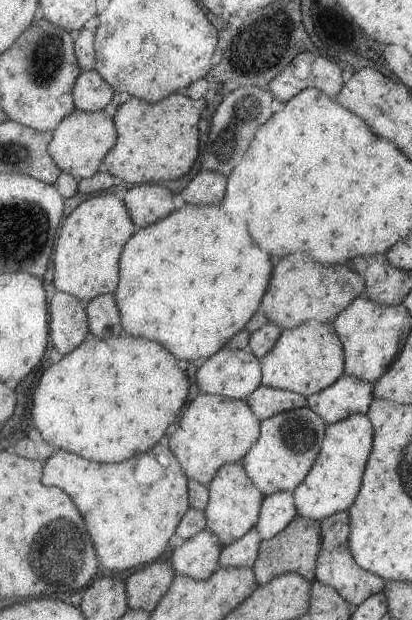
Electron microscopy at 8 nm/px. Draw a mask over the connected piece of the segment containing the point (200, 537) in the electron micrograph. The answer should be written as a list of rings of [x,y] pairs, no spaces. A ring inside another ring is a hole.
[[[204,529],[183,542],[171,554],[171,563],[178,575],[208,580],[221,565],[224,544],[219,534]]]

